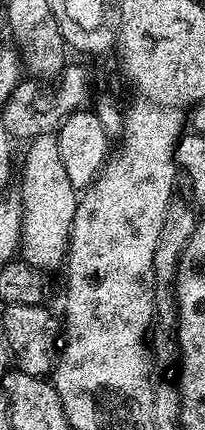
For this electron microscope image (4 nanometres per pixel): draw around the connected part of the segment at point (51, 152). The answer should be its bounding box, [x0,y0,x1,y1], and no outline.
[19,133,79,271]

